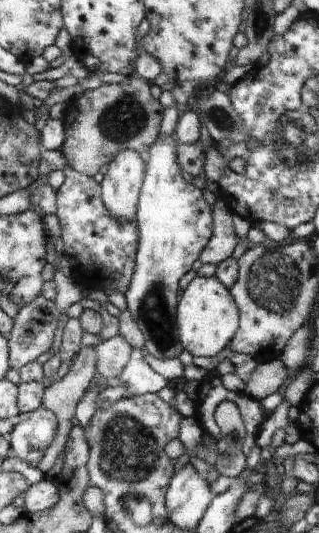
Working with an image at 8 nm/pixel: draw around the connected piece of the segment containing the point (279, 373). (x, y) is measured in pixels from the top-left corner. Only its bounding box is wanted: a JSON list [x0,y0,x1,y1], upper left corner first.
[244,359,288,401]

